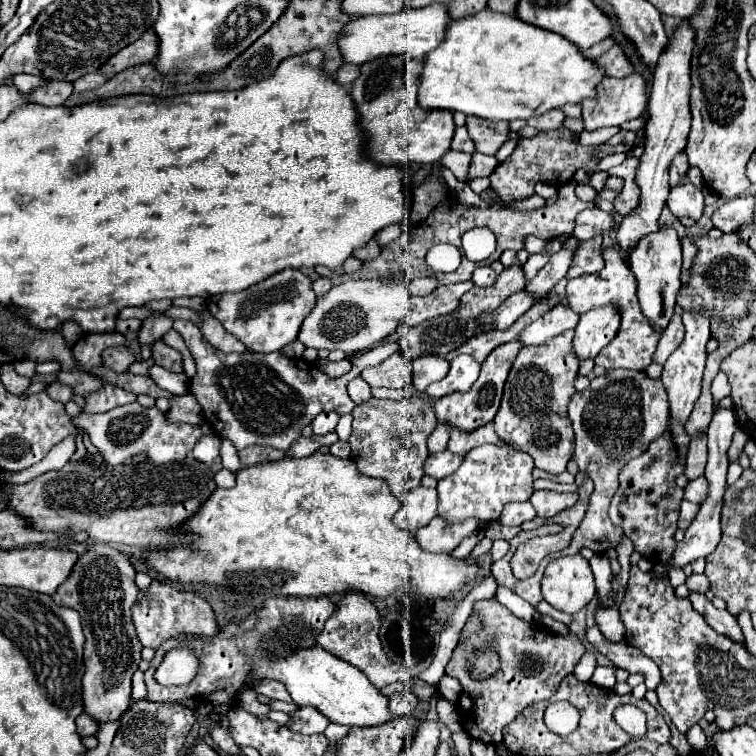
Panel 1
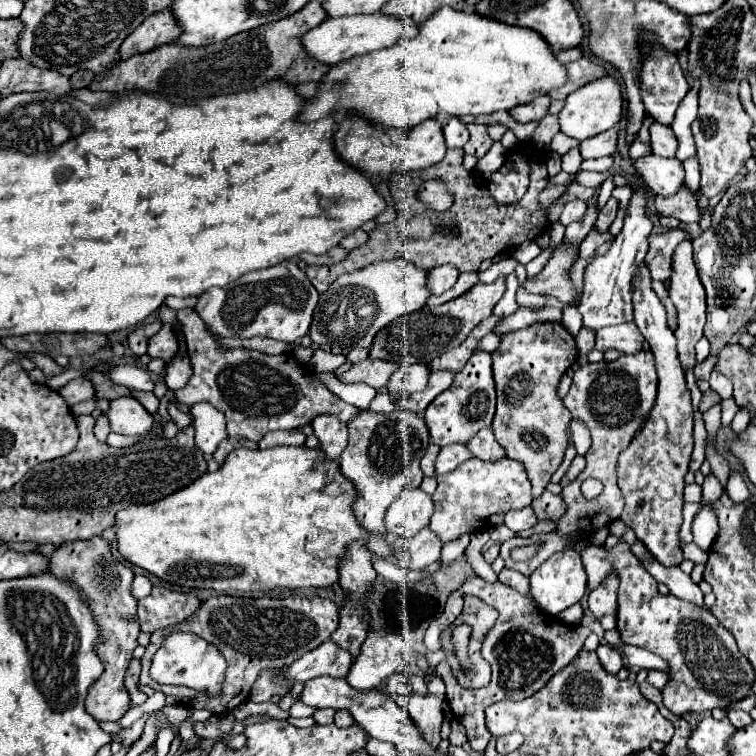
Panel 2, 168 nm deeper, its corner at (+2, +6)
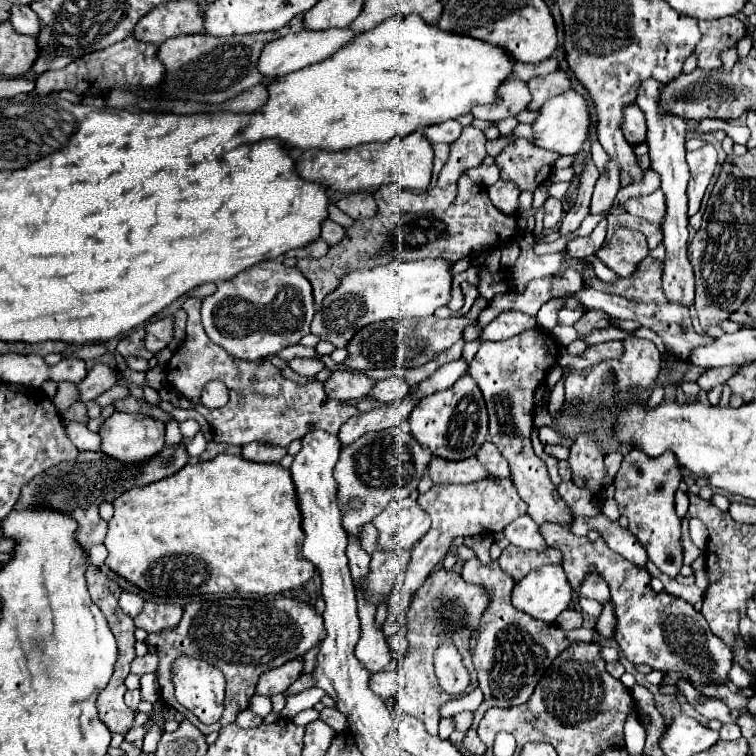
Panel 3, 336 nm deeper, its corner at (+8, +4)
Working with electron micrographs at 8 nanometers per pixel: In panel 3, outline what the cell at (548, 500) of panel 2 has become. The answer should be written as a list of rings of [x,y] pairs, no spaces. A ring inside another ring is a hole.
[[[553,523],[541,525],[541,535],[549,547],[563,553],[561,565],[573,589],[579,589],[583,577],[591,571],[597,571],[607,581],[617,615],[615,639],[631,663],[643,663],[655,671],[683,671],[695,683],[727,681],[733,653],[725,643],[721,643],[721,639],[711,633],[705,617],[697,613],[691,603],[667,591],[657,595],[649,585],[647,569],[633,567],[633,563],[621,559],[621,555],[611,551],[603,539],[597,539],[593,545],[587,541],[587,537],[577,537],[567,531],[567,527]]]

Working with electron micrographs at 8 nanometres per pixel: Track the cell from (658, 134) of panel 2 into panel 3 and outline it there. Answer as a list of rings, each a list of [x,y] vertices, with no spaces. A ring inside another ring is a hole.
[[[635,103],[625,105],[625,123],[621,123],[621,131],[631,145],[639,145],[645,141],[645,135],[647,135],[645,115]]]

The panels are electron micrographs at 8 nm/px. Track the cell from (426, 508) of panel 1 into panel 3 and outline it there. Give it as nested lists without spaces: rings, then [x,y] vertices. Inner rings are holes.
[[[407,497],[401,501],[391,501],[385,511],[381,511],[373,519],[373,525],[379,531],[379,551],[409,551],[413,549],[417,539],[421,539],[421,535],[429,531],[431,519],[413,499]]]

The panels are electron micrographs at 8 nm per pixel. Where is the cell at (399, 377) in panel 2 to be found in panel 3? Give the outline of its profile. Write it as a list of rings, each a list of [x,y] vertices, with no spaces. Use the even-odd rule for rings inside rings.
[[[389,377],[389,379],[377,381],[367,397],[377,401],[395,401],[395,399],[405,399],[407,395],[409,395],[409,385],[403,379]]]

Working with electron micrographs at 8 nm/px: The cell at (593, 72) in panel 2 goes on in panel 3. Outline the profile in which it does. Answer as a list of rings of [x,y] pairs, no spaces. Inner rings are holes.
[[[553,71],[553,73],[545,75],[545,77],[531,79],[527,85],[529,85],[529,91],[533,95],[527,109],[529,111],[539,111],[545,101],[549,101],[555,95],[565,93],[569,89],[571,81],[569,81],[569,75],[565,71]]]

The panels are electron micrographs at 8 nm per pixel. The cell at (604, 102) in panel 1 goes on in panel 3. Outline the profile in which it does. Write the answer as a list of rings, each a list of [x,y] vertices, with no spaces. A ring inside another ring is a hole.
[[[565,91],[563,95],[549,99],[539,109],[539,117],[533,123],[533,145],[545,151],[553,151],[557,155],[575,155],[587,141],[589,127],[591,117],[587,101],[577,91]]]

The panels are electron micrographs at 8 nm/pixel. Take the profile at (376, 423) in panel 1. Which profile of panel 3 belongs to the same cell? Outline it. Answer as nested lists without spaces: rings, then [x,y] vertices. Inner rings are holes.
[[[391,427],[379,433],[369,433],[357,439],[357,443],[341,449],[339,463],[335,467],[335,479],[339,485],[339,507],[343,511],[343,527],[351,535],[359,535],[361,527],[379,515],[389,501],[409,497],[423,473],[427,471],[431,451],[421,447],[407,427]]]

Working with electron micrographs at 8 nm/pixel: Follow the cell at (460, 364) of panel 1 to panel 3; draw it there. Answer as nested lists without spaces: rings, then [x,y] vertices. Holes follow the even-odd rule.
[[[407,397],[403,401],[391,403],[389,407],[381,407],[381,409],[373,409],[373,411],[349,417],[345,421],[345,425],[341,425],[341,431],[337,437],[345,447],[349,443],[355,443],[361,435],[365,435],[369,431],[383,431],[389,427],[399,427],[401,423],[405,423],[409,419],[415,405],[417,405],[417,401]]]

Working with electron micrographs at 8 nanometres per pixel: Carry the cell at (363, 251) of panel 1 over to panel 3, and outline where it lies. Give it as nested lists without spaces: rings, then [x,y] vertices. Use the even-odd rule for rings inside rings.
[[[327,219],[327,221],[323,223],[323,227],[321,227],[321,239],[325,239],[329,245],[339,243],[343,237],[345,237],[345,229],[343,229],[341,225],[333,223],[331,219]]]

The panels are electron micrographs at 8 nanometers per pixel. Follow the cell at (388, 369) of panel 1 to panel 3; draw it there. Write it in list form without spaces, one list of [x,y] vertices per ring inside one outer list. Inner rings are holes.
[[[333,373],[327,381],[325,381],[325,393],[329,395],[329,399],[337,399],[337,401],[345,401],[345,399],[363,399],[371,387],[375,385],[373,379],[365,377],[363,373]]]

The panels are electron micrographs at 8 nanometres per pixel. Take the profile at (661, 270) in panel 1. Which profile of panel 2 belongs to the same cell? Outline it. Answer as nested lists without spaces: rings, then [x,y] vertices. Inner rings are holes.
[[[641,263],[633,277],[633,307],[635,323],[643,333],[645,341],[655,355],[655,367],[659,375],[659,391],[655,407],[649,419],[629,443],[629,447],[619,455],[617,461],[617,481],[625,499],[625,509],[621,521],[625,521],[643,545],[653,553],[653,557],[663,565],[679,565],[683,561],[683,551],[679,545],[679,527],[683,523],[683,477],[689,469],[689,457],[693,451],[693,405],[691,393],[685,385],[685,373],[677,359],[675,333],[667,325],[667,313],[657,293],[653,291],[653,279],[649,275],[647,263]]]

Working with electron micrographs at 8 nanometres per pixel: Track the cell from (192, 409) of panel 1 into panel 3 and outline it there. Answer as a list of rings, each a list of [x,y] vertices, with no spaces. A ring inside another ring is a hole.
[[[63,419],[63,427],[67,431],[67,437],[79,447],[79,451],[99,451],[99,435],[91,433],[85,423],[73,423]]]

